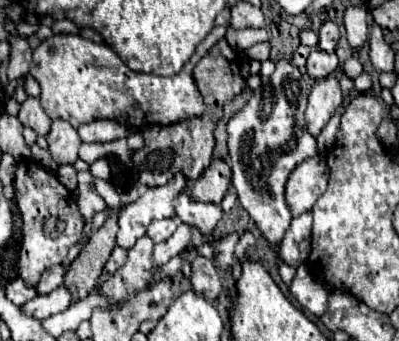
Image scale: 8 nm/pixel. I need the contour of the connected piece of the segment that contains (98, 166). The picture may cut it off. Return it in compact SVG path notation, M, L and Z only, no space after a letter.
M98 159L90 165L90 173L94 177L100 177L100 179L110 179L110 165L106 159Z

